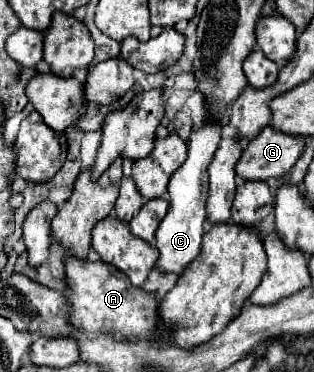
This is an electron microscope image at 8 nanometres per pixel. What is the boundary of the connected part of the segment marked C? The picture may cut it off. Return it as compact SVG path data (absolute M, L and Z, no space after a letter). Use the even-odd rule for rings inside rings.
M207 119L203 123L203 127L195 129L191 133L191 141L189 141L189 153L187 153L187 161L185 165L181 165L169 179L169 211L165 215L165 219L161 221L155 239L157 239L157 249L159 249L159 259L157 259L157 271L161 273L175 273L181 275L189 263L201 253L201 237L203 237L203 221L205 221L205 199L207 199L207 167L213 159L213 153L217 149L221 141L221 127L219 125L207 125Z

